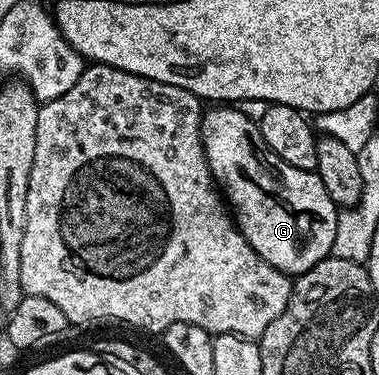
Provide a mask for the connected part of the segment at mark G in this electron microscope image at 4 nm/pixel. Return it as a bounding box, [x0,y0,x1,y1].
[202,104,340,276]

